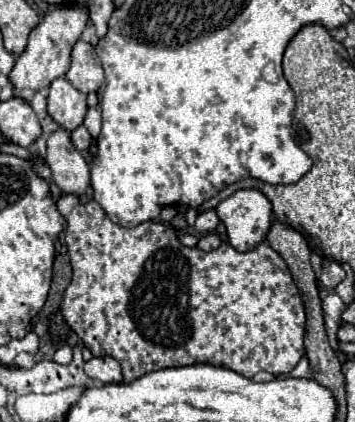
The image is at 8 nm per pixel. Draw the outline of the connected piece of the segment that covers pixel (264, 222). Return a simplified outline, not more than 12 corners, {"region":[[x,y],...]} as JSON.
{"region":[[241,189],[215,209],[237,251],[271,229],[271,201]]}

